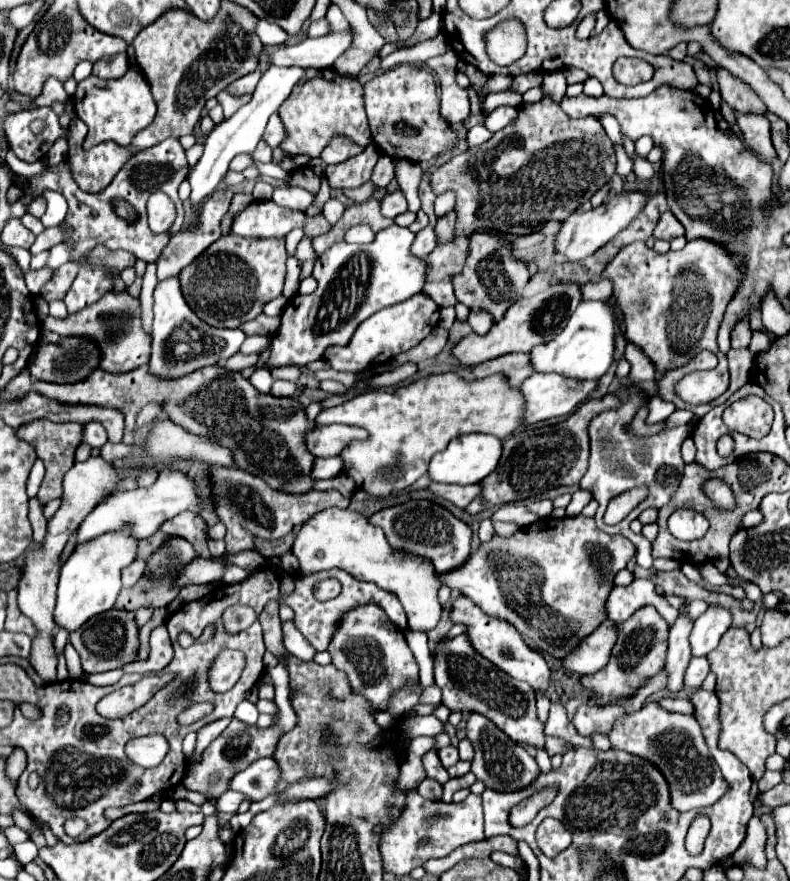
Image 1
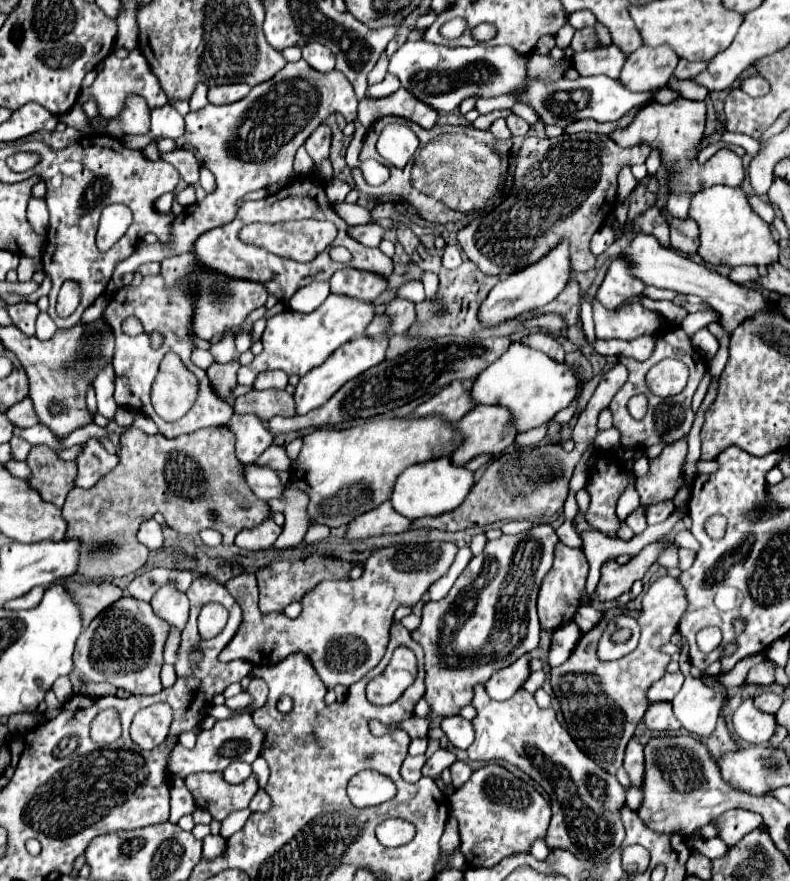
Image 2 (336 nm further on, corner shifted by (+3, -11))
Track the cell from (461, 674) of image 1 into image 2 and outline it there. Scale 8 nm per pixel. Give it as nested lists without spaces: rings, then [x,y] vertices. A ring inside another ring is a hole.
[[[477,684],[473,690],[471,706],[477,710],[473,724],[475,724],[475,742],[469,746],[467,754],[471,760],[481,762],[493,762],[493,760],[505,760],[517,768],[521,768],[525,774],[529,774],[535,782],[539,782],[541,788],[551,798],[551,824],[547,830],[547,844],[549,850],[553,848],[567,848],[581,860],[603,860],[609,858],[625,840],[625,830],[619,818],[619,808],[625,804],[625,790],[617,782],[617,778],[609,772],[605,772],[601,766],[593,764],[585,752],[573,742],[569,732],[557,722],[555,712],[541,710],[533,698],[533,694],[519,690],[509,700],[489,700],[489,694],[485,692],[483,684]]]

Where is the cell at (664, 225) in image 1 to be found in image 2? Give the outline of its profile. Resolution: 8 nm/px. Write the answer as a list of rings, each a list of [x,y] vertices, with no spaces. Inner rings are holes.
[[[619,256],[611,262],[607,276],[605,276],[601,288],[597,290],[597,300],[601,300],[601,304],[605,308],[615,310],[629,298],[639,296],[643,292],[643,288],[645,288],[645,284],[641,284],[641,280],[633,280],[633,276],[629,276],[629,264],[625,264],[623,256]]]

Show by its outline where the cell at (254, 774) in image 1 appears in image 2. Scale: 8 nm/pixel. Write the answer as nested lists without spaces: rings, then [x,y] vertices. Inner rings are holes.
[[[233,762],[233,764],[225,770],[225,780],[227,780],[229,784],[241,784],[249,774],[251,774],[251,764]]]

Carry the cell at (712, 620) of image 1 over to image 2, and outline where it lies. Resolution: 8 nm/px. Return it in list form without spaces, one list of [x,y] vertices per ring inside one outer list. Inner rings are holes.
[[[675,672],[675,674],[665,674],[661,680],[657,680],[649,692],[647,692],[647,698],[649,702],[659,702],[659,700],[673,700],[673,696],[681,690],[681,684],[683,684],[685,676],[683,672]]]

